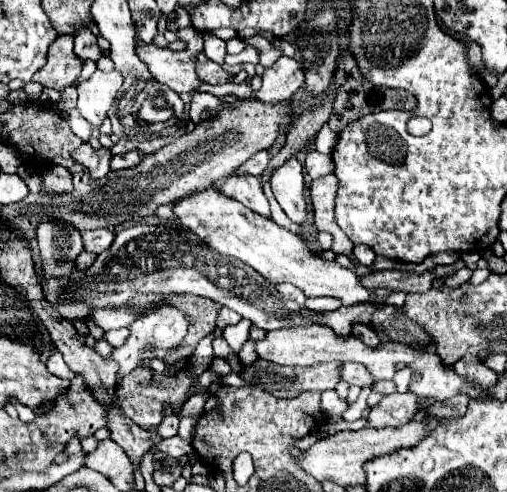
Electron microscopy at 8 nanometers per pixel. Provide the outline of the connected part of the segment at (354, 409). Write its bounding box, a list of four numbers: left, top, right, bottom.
[343,388,371,422]

